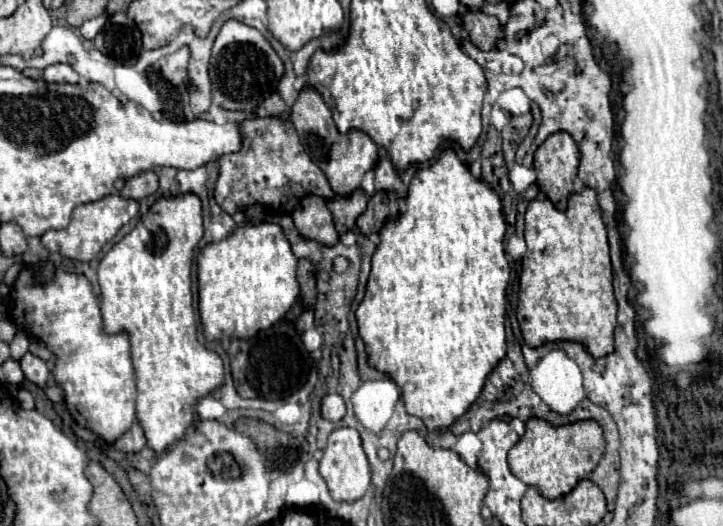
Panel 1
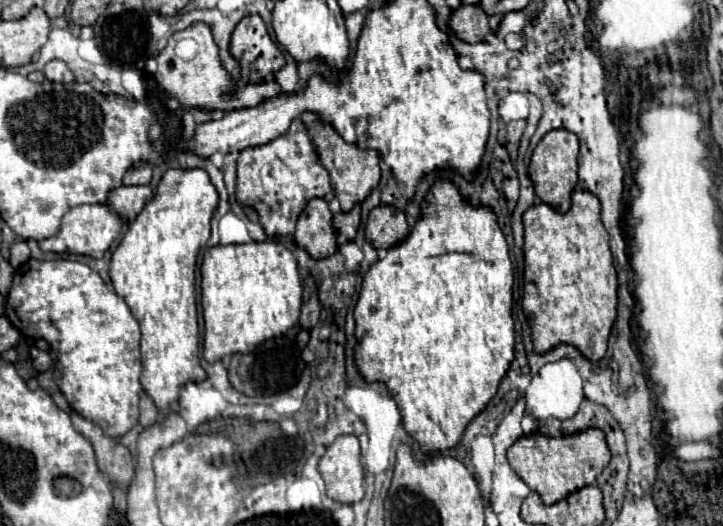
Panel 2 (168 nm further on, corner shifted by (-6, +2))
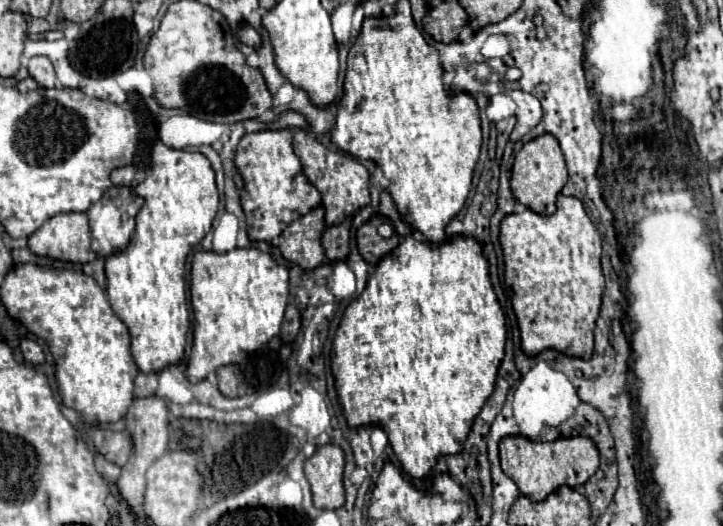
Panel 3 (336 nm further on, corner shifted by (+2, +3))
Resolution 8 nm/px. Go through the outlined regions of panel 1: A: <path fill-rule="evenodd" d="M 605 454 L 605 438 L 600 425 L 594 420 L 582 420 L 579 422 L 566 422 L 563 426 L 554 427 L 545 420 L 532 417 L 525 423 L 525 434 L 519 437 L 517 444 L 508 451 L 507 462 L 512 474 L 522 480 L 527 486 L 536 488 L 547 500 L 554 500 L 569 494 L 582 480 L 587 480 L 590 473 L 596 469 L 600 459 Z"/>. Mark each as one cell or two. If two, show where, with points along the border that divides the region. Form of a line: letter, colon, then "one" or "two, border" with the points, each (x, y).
A: one

